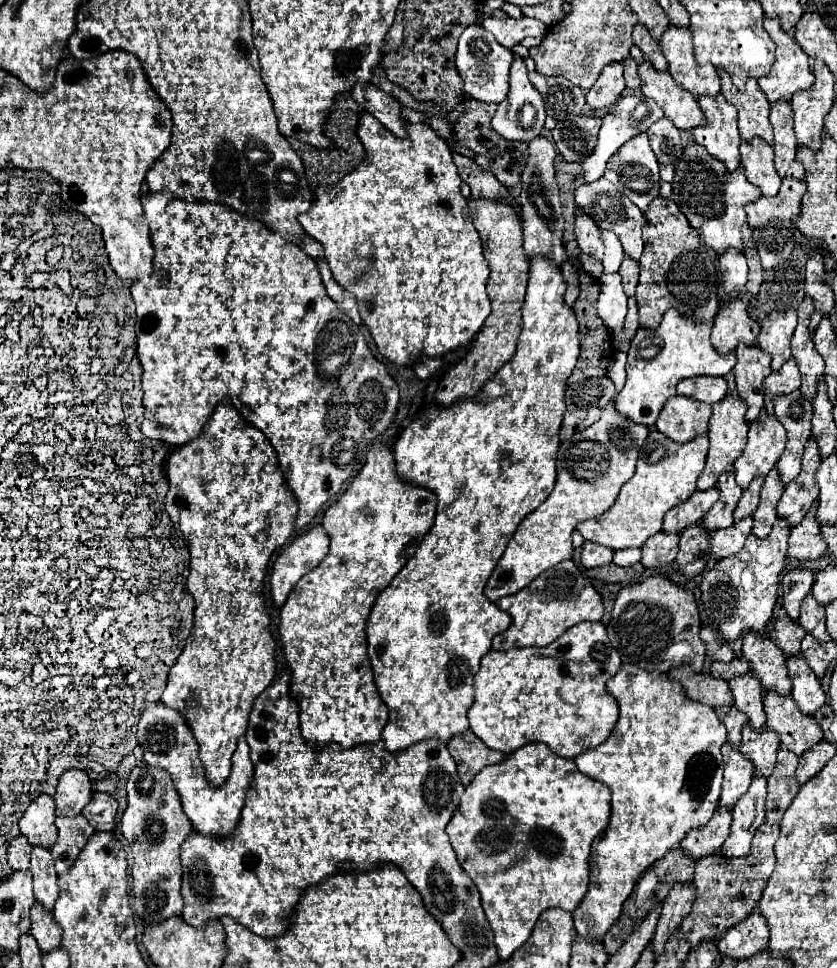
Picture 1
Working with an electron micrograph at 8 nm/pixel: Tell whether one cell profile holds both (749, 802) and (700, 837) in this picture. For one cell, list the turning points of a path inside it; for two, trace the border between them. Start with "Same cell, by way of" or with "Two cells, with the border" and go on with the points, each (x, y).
Two cells, with the border (719, 852), (721, 846), (723, 846), (725, 840), (727, 840), (730, 834), (730, 827), (732, 822), (732, 809)

